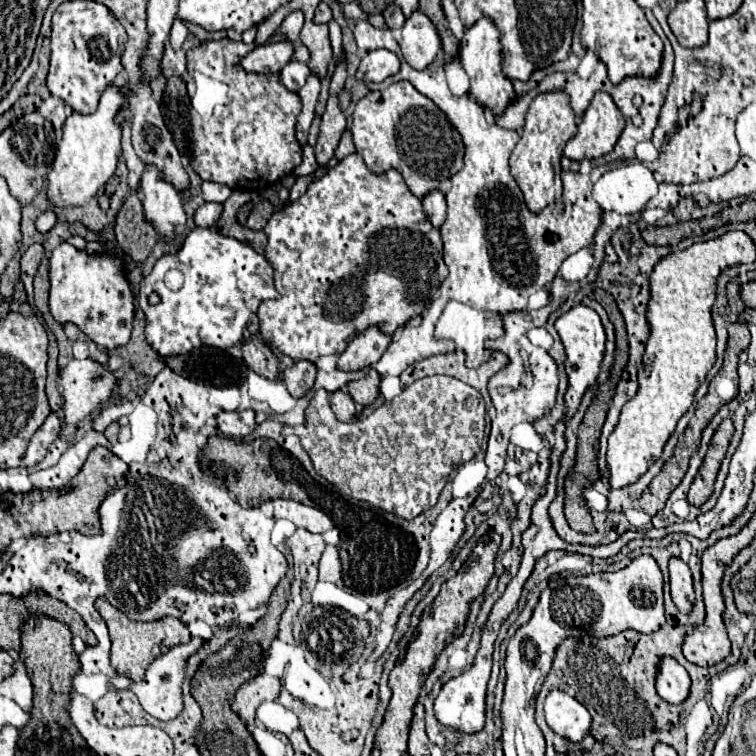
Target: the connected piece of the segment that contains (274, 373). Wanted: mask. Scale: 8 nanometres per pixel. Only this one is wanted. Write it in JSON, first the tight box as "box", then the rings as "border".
{"box":[240,335,278,379],"border":[[[252,335],[250,341],[244,341],[240,345],[240,349],[242,349],[246,365],[252,371],[256,371],[258,375],[264,375],[268,379],[276,379],[278,377],[278,359],[258,335]]]}

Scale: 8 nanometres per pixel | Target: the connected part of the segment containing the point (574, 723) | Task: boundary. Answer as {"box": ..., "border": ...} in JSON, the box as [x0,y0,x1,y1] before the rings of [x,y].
{"box":[544,689,592,743],"border":[[[560,689],[550,691],[544,703],[544,713],[548,727],[556,735],[572,743],[580,743],[580,739],[584,739],[584,735],[592,727],[592,717],[588,709]]]}

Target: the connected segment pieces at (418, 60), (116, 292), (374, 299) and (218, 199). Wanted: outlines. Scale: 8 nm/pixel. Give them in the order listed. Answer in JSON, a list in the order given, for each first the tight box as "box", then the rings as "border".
[{"box":[402,11,442,69],"border":[[[414,11],[410,19],[406,19],[402,27],[402,55],[412,69],[426,69],[442,51],[440,37],[432,25],[432,21],[422,13]]]},{"box":[50,243,134,351],"border":[[[62,243],[50,257],[50,311],[58,323],[76,323],[100,349],[112,351],[130,339],[134,297],[122,261],[114,255],[88,255]]]},{"box":[258,153,448,363],"border":[[[352,153],[348,155],[346,159],[342,159],[336,167],[332,167],[322,179],[318,179],[316,183],[312,183],[308,187],[308,191],[292,201],[288,207],[284,207],[280,213],[272,215],[272,219],[268,221],[264,233],[268,235],[268,245],[264,249],[264,257],[268,259],[268,263],[272,265],[274,269],[274,287],[276,291],[280,293],[278,299],[270,299],[270,301],[264,301],[260,303],[258,307],[258,321],[260,321],[260,335],[266,343],[274,345],[280,353],[292,357],[294,361],[300,361],[300,359],[308,359],[312,363],[318,361],[318,357],[322,355],[340,355],[344,351],[344,347],[360,333],[364,333],[368,327],[380,327],[380,331],[384,331],[386,335],[392,335],[398,327],[406,325],[408,321],[412,321],[414,317],[420,317],[422,311],[426,309],[426,305],[438,297],[438,287],[440,283],[446,279],[448,275],[448,267],[442,259],[442,239],[440,239],[440,231],[432,227],[432,223],[428,221],[428,217],[424,215],[422,211],[422,201],[418,197],[414,197],[402,175],[396,171],[396,169],[390,169],[382,175],[376,175],[372,173],[364,159],[358,155],[358,153]]]},{"box":[202,181,232,203],"border":[[[204,181],[202,183],[202,197],[204,201],[214,201],[214,203],[224,203],[230,197],[232,189],[214,181]]]}]

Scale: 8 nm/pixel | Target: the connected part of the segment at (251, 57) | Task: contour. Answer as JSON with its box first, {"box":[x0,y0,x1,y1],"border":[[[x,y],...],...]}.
{"box":[240,41,294,73],"border":[[[288,41],[282,43],[268,43],[262,47],[254,47],[242,61],[240,65],[244,71],[256,71],[256,73],[278,73],[294,53],[294,45]]]}

